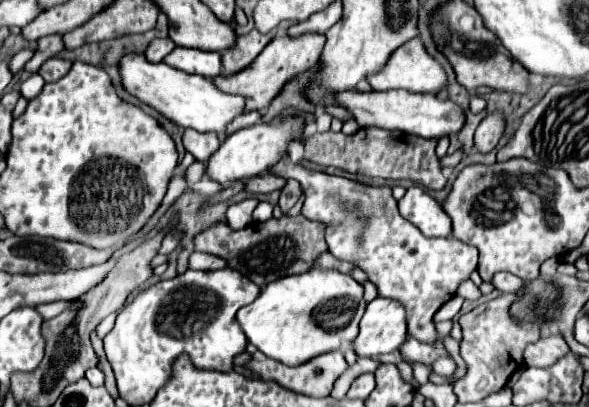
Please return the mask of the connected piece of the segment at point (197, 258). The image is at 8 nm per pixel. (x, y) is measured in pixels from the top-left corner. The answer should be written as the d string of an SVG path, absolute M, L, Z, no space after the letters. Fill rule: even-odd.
M194 252L194 254L188 258L188 268L190 268L190 270L218 270L218 268L226 268L226 264L224 264L224 260L220 260L218 256Z

